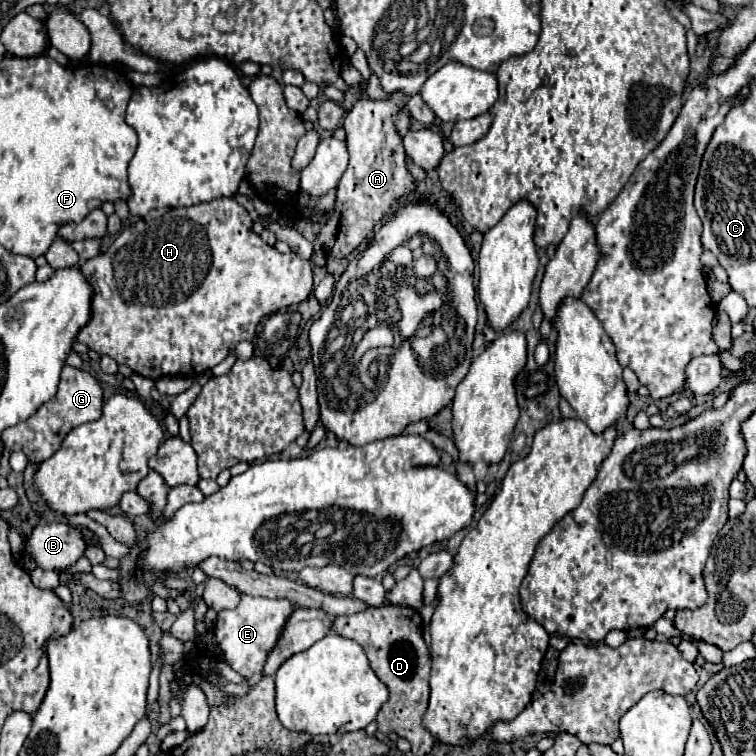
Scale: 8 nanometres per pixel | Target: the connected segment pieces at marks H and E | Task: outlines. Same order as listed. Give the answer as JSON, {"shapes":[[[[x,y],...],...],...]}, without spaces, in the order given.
{"shapes":[[[[216,198],[212,202],[206,204],[198,204],[198,206],[190,206],[190,208],[172,208],[166,210],[164,214],[160,214],[158,218],[152,220],[140,220],[136,224],[132,224],[130,228],[126,228],[112,244],[110,248],[92,258],[86,260],[84,264],[76,266],[82,276],[92,284],[94,288],[94,296],[92,296],[92,304],[90,304],[90,320],[88,324],[78,332],[76,342],[86,344],[90,350],[96,350],[98,354],[106,354],[110,358],[114,358],[118,364],[126,364],[130,366],[136,374],[142,374],[150,380],[160,380],[166,376],[182,376],[182,378],[196,378],[198,374],[212,370],[216,364],[220,364],[228,352],[242,340],[252,342],[256,336],[256,326],[260,324],[262,318],[276,314],[278,310],[284,310],[292,304],[300,304],[304,300],[308,300],[310,290],[312,290],[312,268],[308,260],[302,260],[296,252],[290,254],[280,254],[276,248],[268,246],[266,242],[262,242],[262,238],[252,230],[252,218],[248,216],[246,208],[242,208],[234,198]]],[[[242,596],[240,604],[234,610],[222,610],[216,618],[214,636],[220,648],[224,650],[226,660],[230,662],[232,670],[236,670],[242,676],[252,676],[260,672],[264,666],[264,660],[268,656],[268,648],[276,644],[280,636],[280,628],[284,628],[286,616],[294,610],[292,604],[286,604],[288,600],[268,600],[268,598],[254,598],[254,596]]]]}

